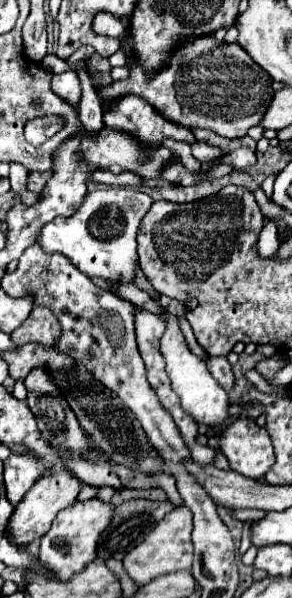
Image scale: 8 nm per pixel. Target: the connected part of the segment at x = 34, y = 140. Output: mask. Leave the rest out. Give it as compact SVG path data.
M35 117L35 119L27 121L27 125L25 125L25 139L31 145L41 145L43 141L49 139L49 135L53 135L59 129L61 129L61 119L57 119L57 117Z

